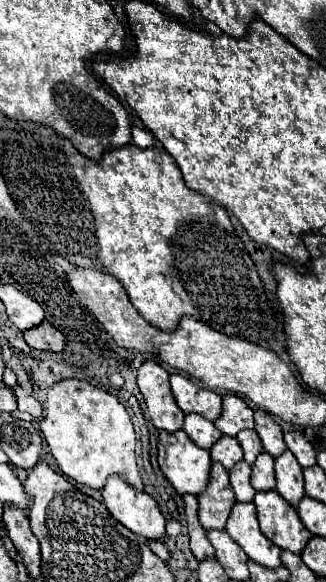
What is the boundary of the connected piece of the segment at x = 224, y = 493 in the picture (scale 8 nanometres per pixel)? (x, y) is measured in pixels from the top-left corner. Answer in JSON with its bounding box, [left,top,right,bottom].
[198,462,236,530]

